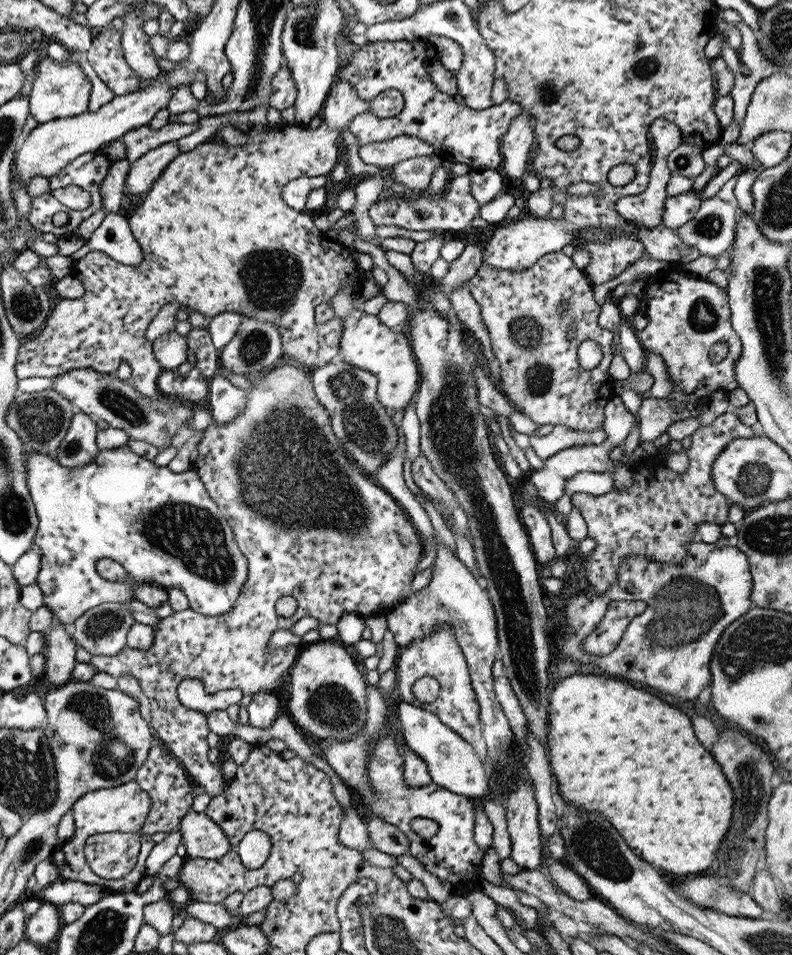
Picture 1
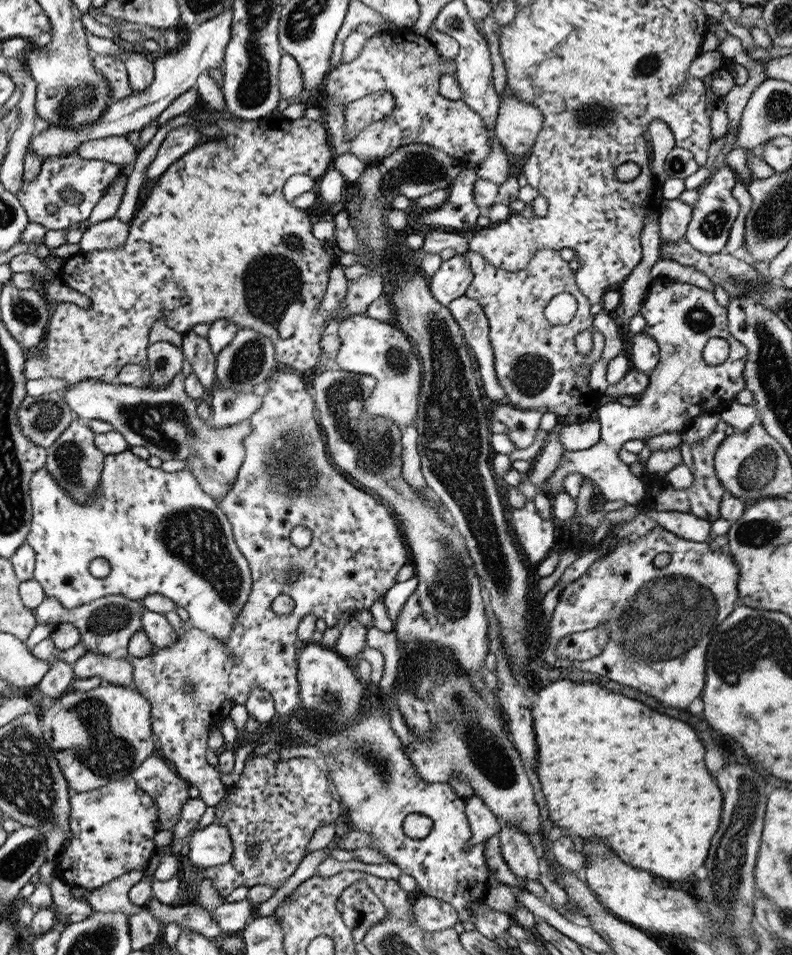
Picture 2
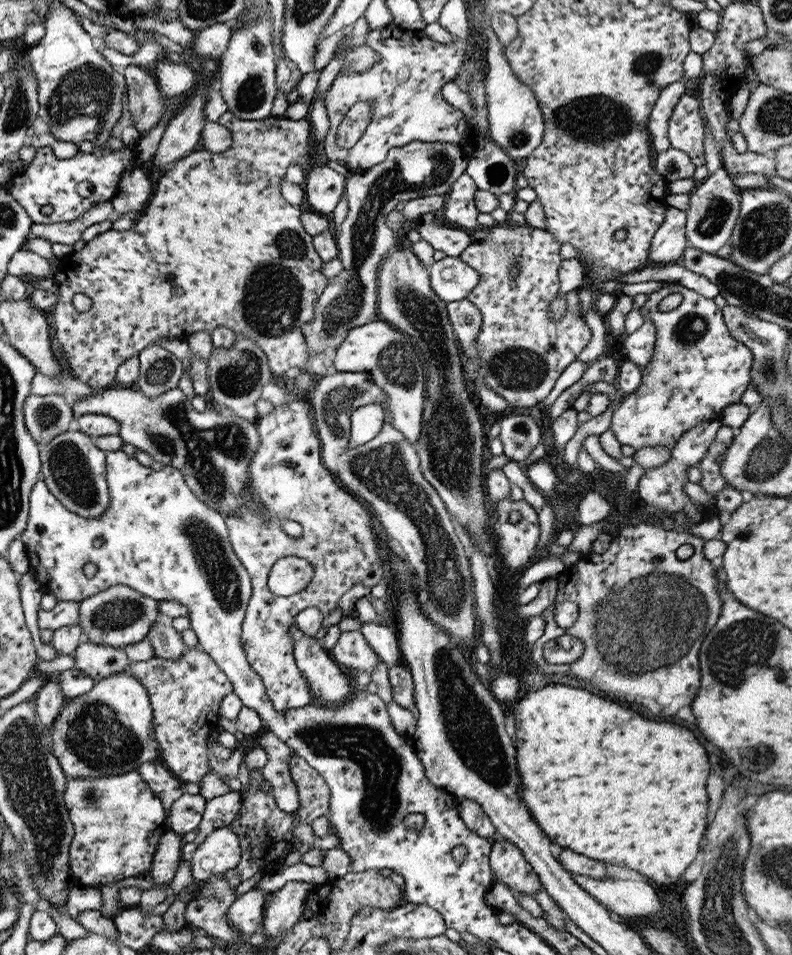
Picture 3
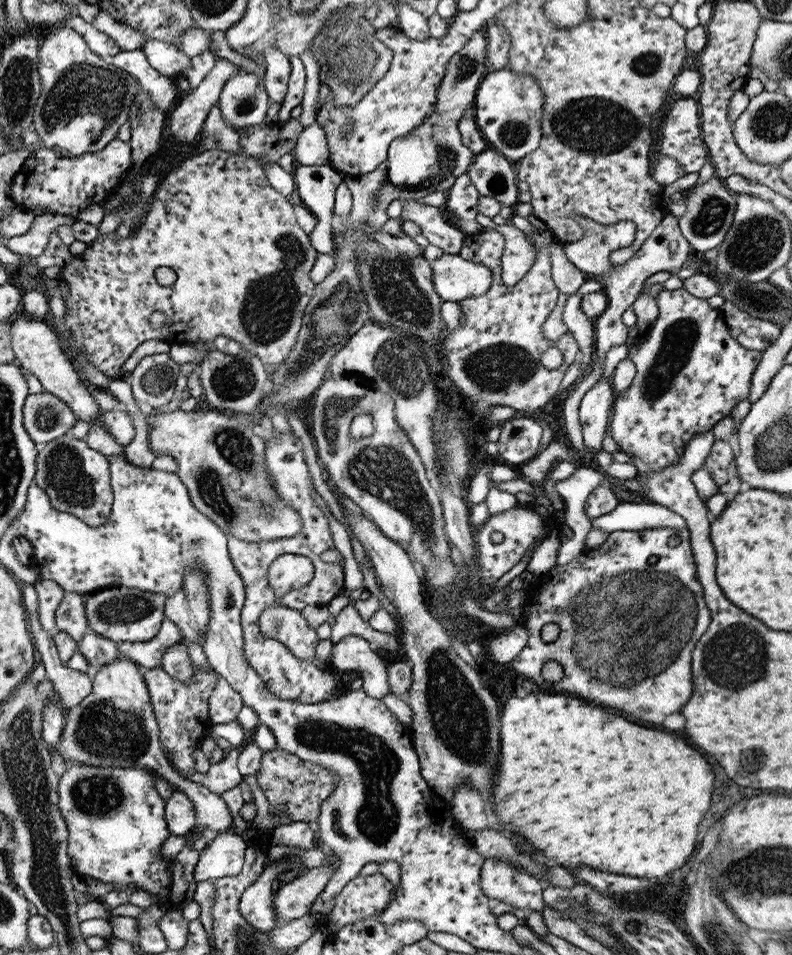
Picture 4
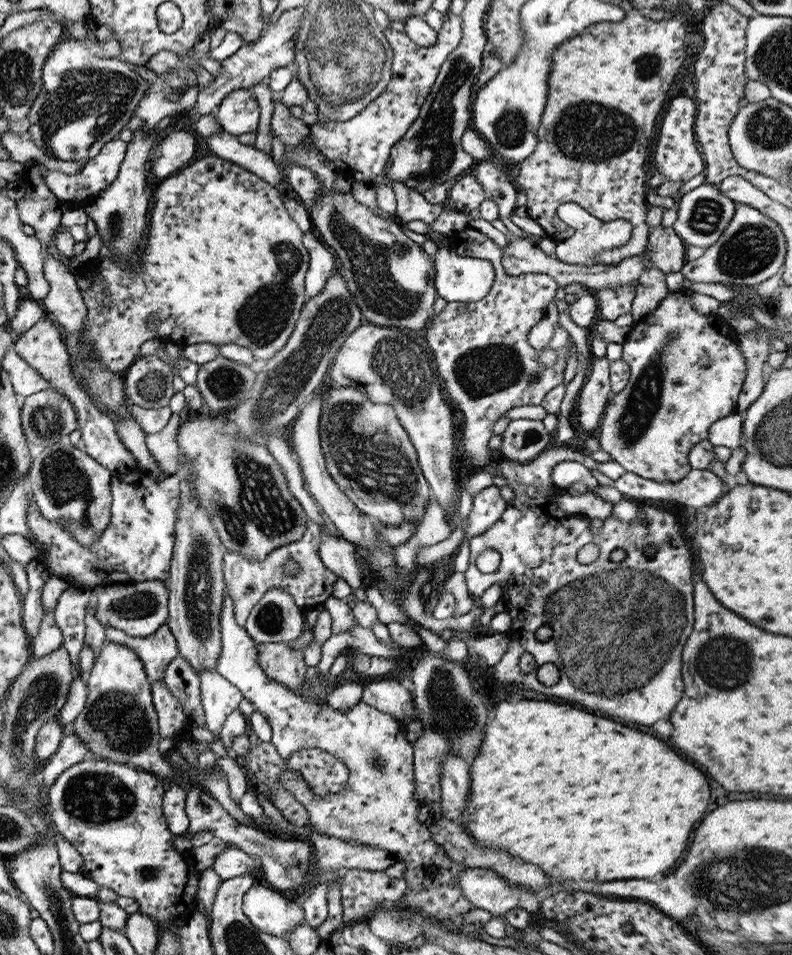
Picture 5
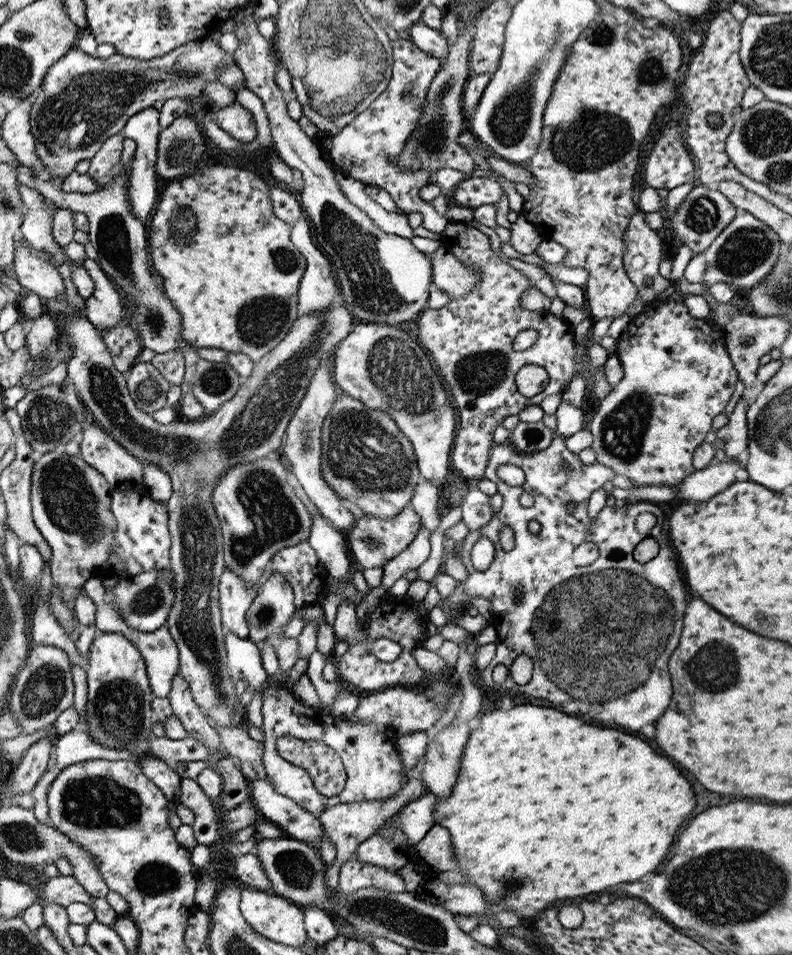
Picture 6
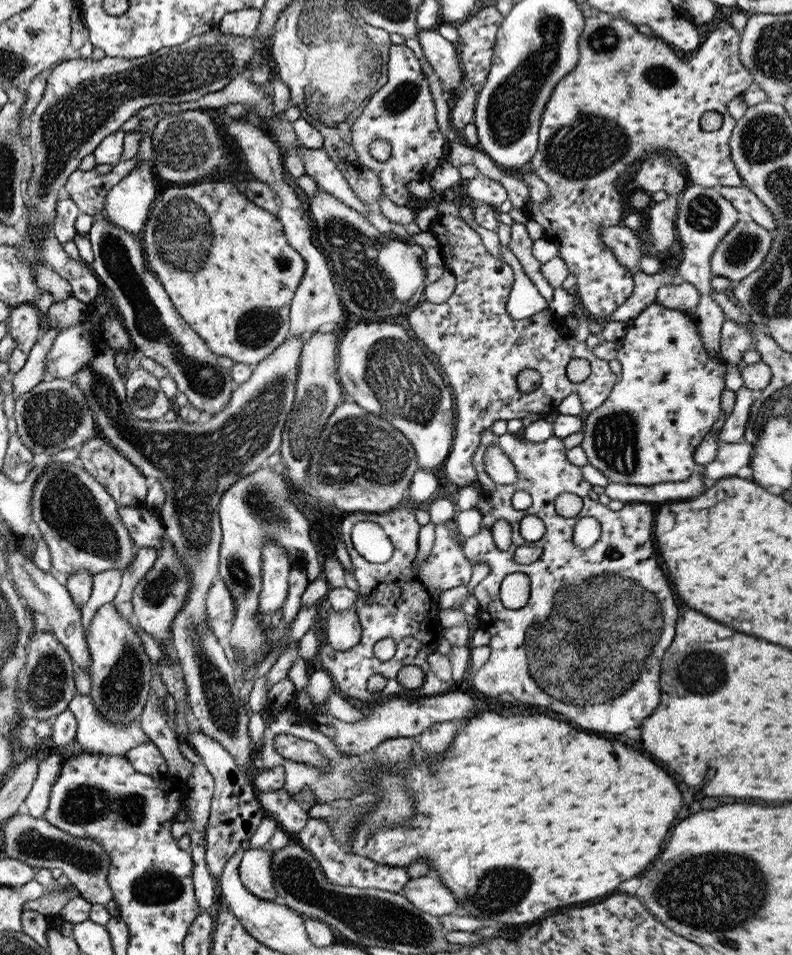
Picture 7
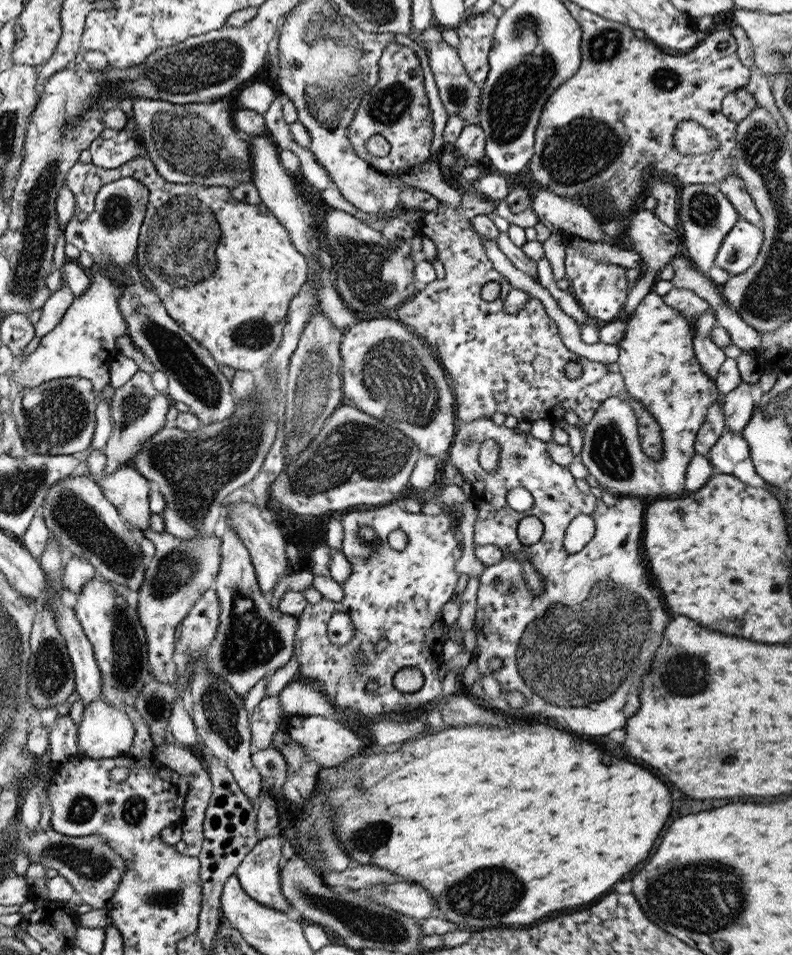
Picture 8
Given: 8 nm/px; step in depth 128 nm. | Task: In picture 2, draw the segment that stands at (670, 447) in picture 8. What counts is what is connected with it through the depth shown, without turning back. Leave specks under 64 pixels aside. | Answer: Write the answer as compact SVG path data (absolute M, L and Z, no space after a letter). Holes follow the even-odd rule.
M658 276L650 281L638 313L644 318L642 332L656 342L659 351L657 365L648 374L647 388L636 396L635 404L605 403L597 408L599 440L591 448L561 453L557 468L544 482L546 490L543 492L548 497L562 491L566 474L576 472L590 478L605 500L621 500L634 505L643 498L644 486L642 478L631 474L628 465L620 461L618 450L621 444L627 440L647 440L666 432L683 432L696 416L719 414L734 402L739 391L744 390L742 370L747 360L746 348L729 334L726 307L717 304L714 291ZM713 336L725 338L729 352L722 364L707 365L701 352L705 342Z

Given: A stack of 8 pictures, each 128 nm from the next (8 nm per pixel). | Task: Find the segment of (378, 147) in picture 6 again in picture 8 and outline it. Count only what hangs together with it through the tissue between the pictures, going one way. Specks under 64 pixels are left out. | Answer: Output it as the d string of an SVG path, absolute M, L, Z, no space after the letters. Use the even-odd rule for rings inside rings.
M395 42L387 43L377 61L377 83L371 87L371 91L363 95L355 109L353 121L346 128L346 138L354 154L366 160L376 170L392 176L407 172L410 168L426 162L431 157L429 148L433 138L431 115L427 112L423 120L413 118L411 112L417 106L429 111L419 57L410 47ZM375 134L389 144L389 153L383 157L374 158L365 149L365 142Z

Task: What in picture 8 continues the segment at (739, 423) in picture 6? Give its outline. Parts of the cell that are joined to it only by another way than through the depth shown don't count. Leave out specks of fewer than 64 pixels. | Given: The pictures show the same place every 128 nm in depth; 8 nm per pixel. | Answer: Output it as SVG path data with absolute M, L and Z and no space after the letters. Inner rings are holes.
M738 384L721 398L724 428L738 433L745 428L753 412L754 402L749 391L750 384Z

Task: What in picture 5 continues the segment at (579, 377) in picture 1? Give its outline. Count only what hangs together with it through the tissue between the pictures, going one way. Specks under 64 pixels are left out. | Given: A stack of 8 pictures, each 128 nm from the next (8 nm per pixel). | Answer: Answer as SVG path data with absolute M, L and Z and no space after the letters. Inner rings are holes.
M465 226L459 232L453 232L447 238L450 249L457 256L488 260L494 268L493 284L483 298L475 302L447 302L440 314L430 317L424 335L429 350L435 358L437 372L445 385L445 392L449 394L450 400L457 404L465 419L465 427L460 440L463 444L463 454L473 460L471 464L480 471L490 462L487 440L492 435L491 426L495 420L510 408L541 404L543 396L562 382L564 362L560 361L551 368L539 364L537 351L533 350L527 342L529 329L546 313L546 306L554 298L558 286L547 274L527 273L517 276L506 274L500 263L501 250L499 247L485 234L469 226Z

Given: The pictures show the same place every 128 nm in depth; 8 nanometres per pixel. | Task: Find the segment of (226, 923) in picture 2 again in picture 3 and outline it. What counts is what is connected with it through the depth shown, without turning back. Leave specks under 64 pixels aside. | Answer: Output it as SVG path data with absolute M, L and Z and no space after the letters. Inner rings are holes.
M257 886L237 896L227 907L227 922L237 932L243 932L246 936L259 931L267 899L268 895Z

